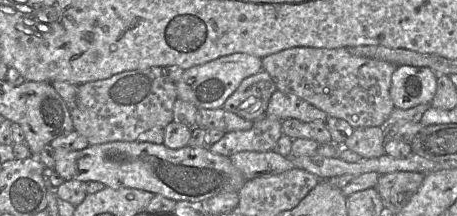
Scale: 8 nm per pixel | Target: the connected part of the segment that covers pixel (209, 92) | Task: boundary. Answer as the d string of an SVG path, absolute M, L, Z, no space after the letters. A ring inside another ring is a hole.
M247 53L226 55L185 70L176 83L177 97L194 104L198 109L222 108L245 78L261 70L263 70L262 59L259 57Z

